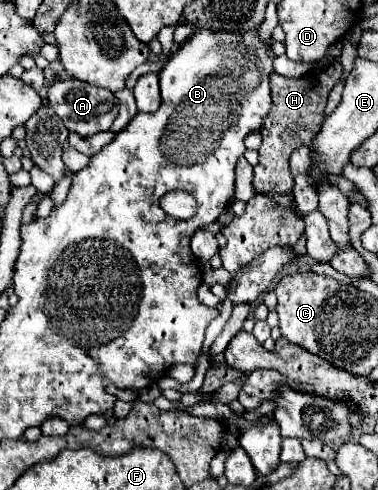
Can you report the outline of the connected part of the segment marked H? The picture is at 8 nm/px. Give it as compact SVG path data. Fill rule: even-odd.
M331 63L329 71L315 71L315 75L305 75L299 79L289 79L283 75L271 75L271 97L273 107L265 125L261 129L263 143L259 147L259 165L253 167L253 187L257 193L277 193L293 197L293 175L289 171L289 157L301 145L311 145L323 125L323 109L327 103L327 95L337 81L343 77L341 63Z

